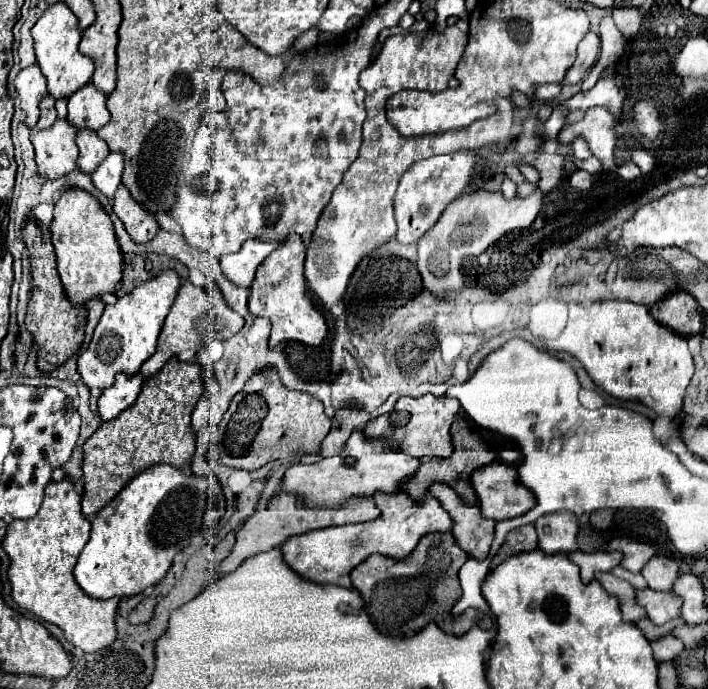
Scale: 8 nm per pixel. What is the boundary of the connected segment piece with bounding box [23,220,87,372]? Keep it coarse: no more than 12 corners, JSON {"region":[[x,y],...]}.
{"region":[[49,228],[23,242],[33,290],[25,326],[37,368],[53,372],[81,348],[87,310],[57,276]]}

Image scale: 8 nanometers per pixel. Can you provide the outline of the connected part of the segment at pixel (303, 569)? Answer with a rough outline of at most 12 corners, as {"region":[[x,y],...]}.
{"region":[[429,492],[387,498],[371,522],[291,536],[287,566],[309,582],[353,588],[367,556],[401,560],[451,528]]}

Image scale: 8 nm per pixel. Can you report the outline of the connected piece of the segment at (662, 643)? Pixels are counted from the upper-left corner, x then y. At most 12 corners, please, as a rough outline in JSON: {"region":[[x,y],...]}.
{"region":[[673,634],[653,640],[657,662],[673,662],[683,652],[683,642]]}

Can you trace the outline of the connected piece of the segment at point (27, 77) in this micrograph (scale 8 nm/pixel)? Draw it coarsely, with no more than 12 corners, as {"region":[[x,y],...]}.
{"region":[[33,64],[21,70],[15,86],[25,124],[39,120],[39,102],[47,84]]}

